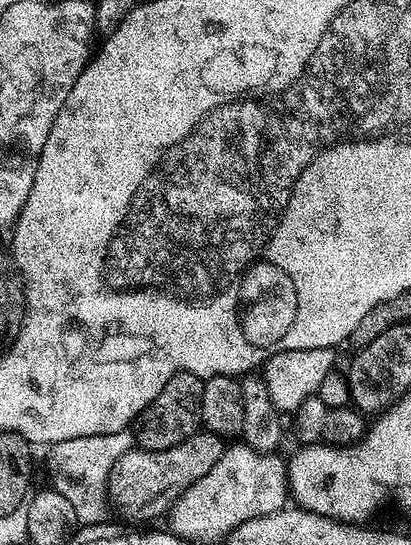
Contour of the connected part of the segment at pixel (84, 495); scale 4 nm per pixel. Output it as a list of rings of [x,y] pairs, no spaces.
[[[132,428],[107,435],[83,435],[75,439],[55,441],[48,446],[48,484],[59,495],[64,495],[75,507],[78,526],[100,525],[106,520],[105,509],[109,500],[109,476],[111,467],[128,449],[134,448],[135,433]]]

